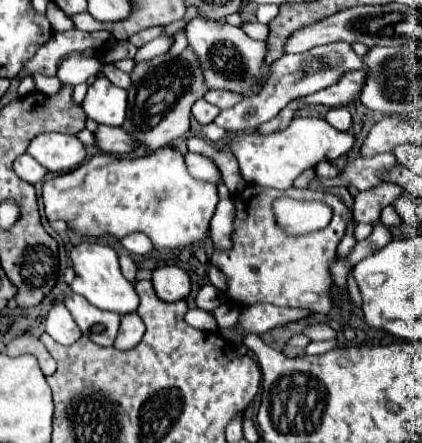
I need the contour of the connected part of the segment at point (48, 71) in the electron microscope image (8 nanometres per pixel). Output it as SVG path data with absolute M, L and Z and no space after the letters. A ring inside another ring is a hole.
M64 31L64 33L54 33L52 39L38 49L34 59L24 63L24 71L28 73L40 73L40 75L56 75L58 71L58 61L68 57L70 53L82 53L88 47L104 49L114 41L114 37L108 31L96 31L96 33L86 33L86 31Z

